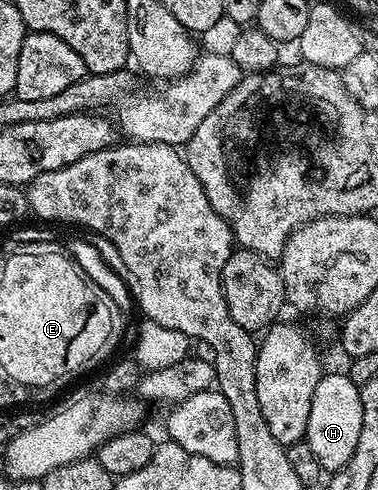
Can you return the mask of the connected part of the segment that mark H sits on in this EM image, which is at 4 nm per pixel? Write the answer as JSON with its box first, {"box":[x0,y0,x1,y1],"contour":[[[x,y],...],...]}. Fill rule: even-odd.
{"box":[304,374,362,474],"contour":[[[346,374],[334,376],[330,380],[331,386],[338,392],[326,393],[330,388],[329,380],[330,377],[324,378],[316,386],[304,442],[312,446],[312,454],[316,454],[319,466],[327,473],[333,474],[341,470],[348,458],[352,458],[352,450],[356,450],[362,425],[362,393],[359,385],[353,384]]]}

